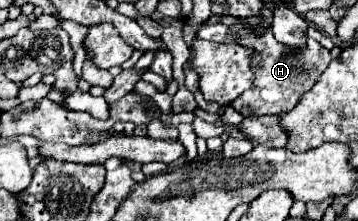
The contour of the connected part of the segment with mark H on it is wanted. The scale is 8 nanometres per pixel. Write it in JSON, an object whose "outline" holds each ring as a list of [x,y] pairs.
{"outline":[[[267,26],[261,36],[253,32],[247,38],[237,40],[241,46],[247,46],[255,50],[255,62],[251,62],[251,70],[255,74],[251,90],[247,90],[241,98],[237,98],[231,106],[241,116],[261,116],[261,114],[281,114],[291,110],[297,100],[311,90],[311,86],[319,80],[319,74],[329,66],[331,54],[327,48],[323,48],[317,40],[309,38],[307,44],[301,50],[287,50],[281,42],[275,42],[275,36],[271,34],[271,28]]]}

